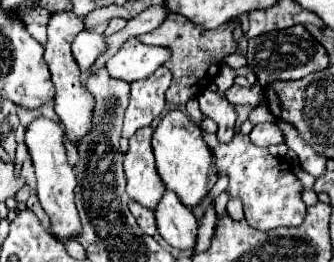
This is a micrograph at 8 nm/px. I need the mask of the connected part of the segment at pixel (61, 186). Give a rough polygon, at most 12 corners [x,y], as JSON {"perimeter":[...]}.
{"perimeter":[[48,117],[26,129],[38,199],[52,235],[80,233],[76,175],[64,129]]}

